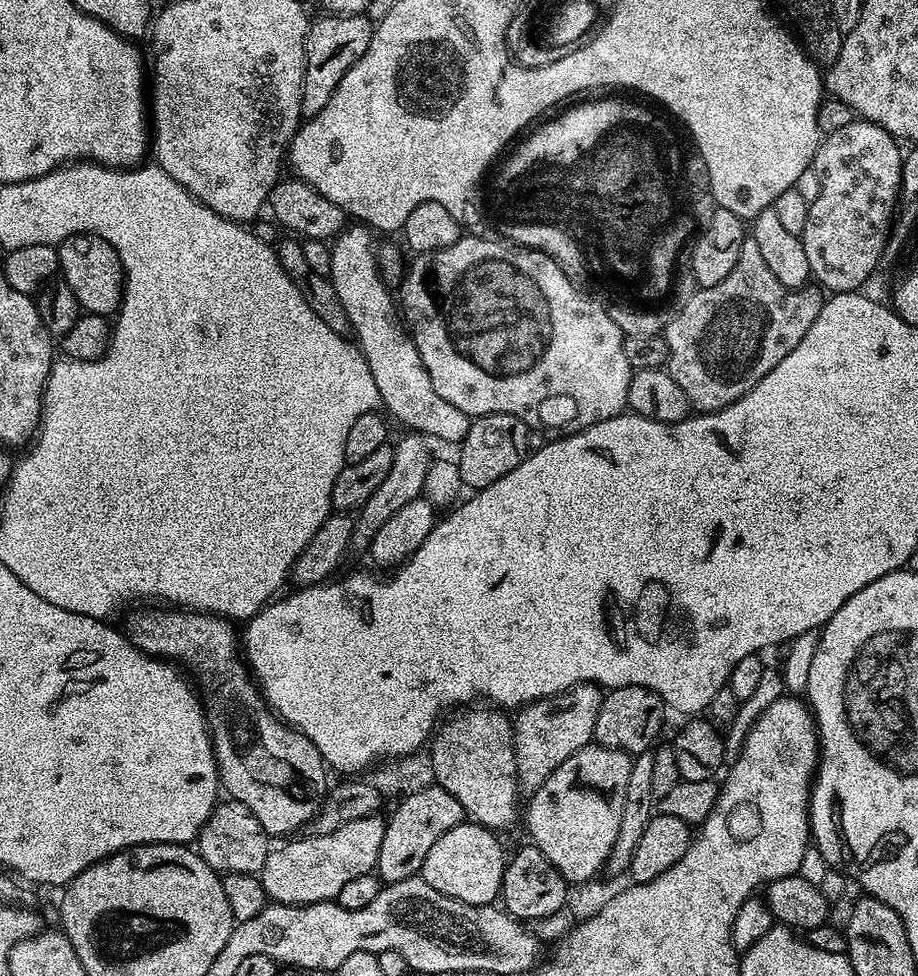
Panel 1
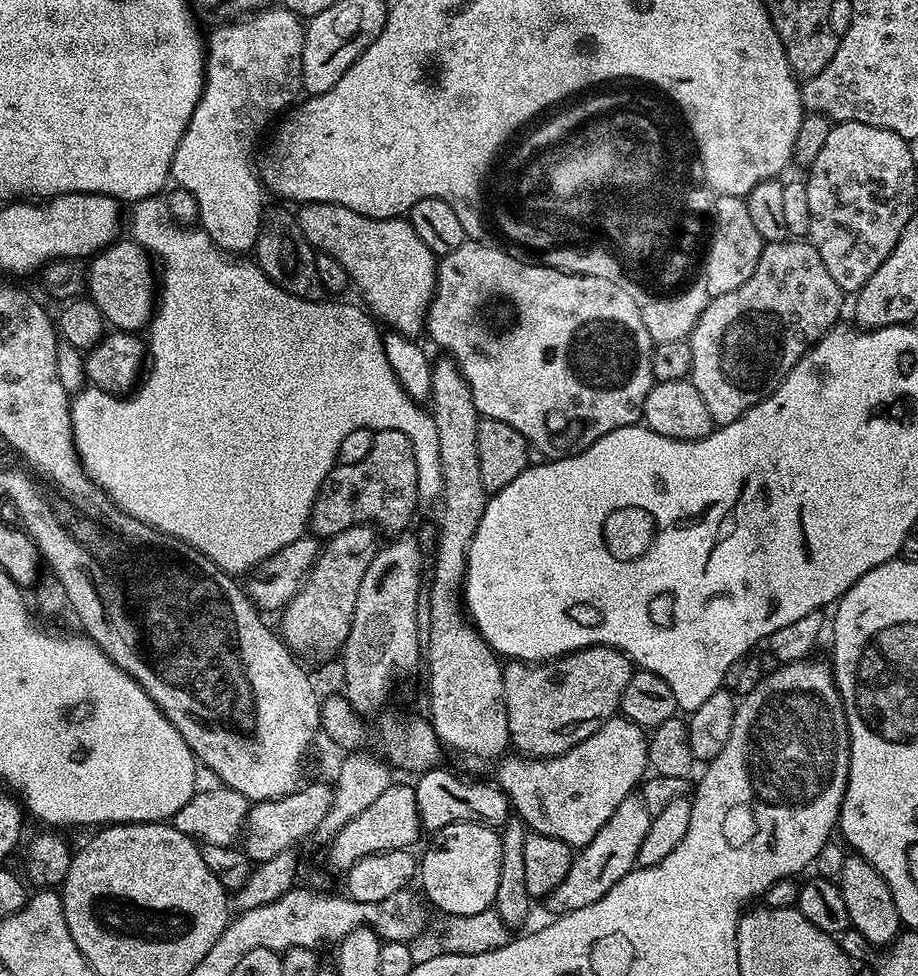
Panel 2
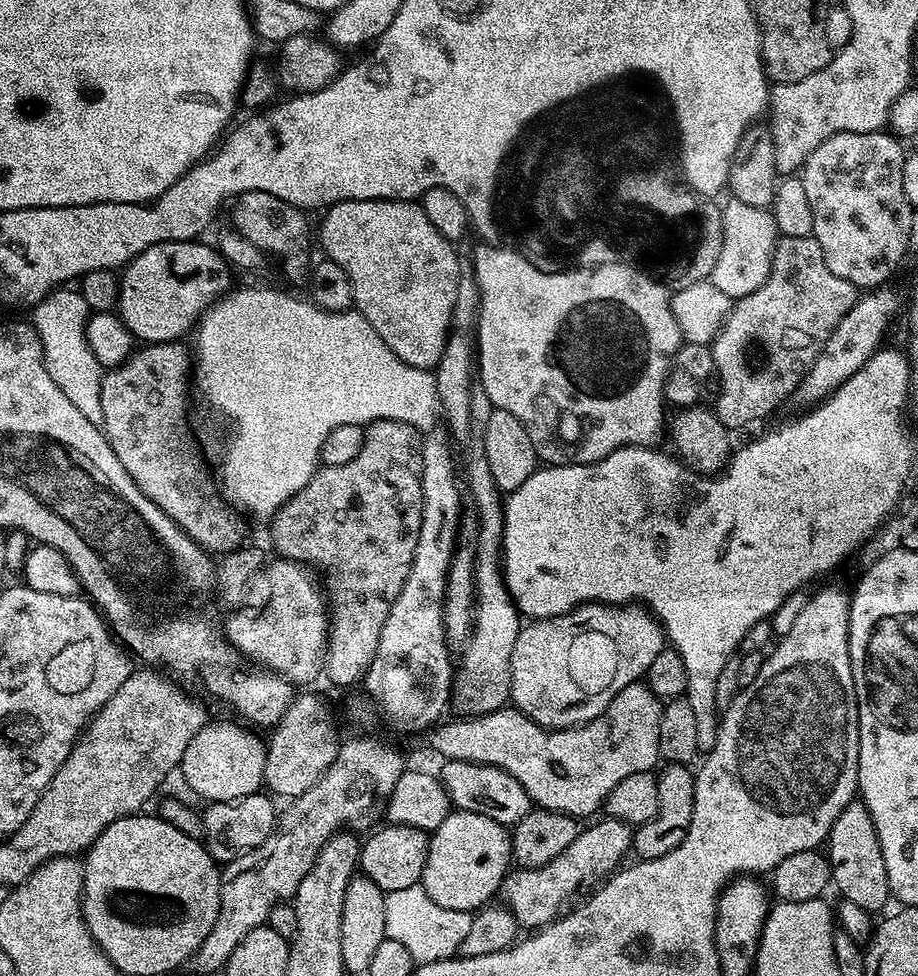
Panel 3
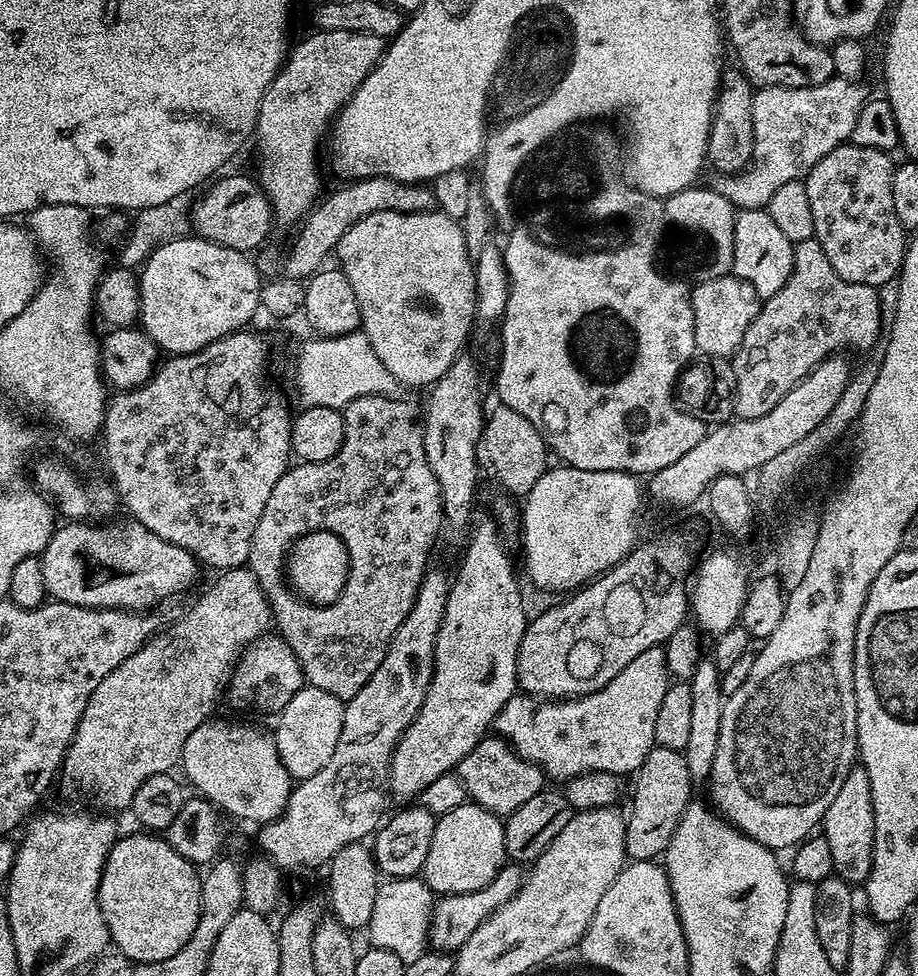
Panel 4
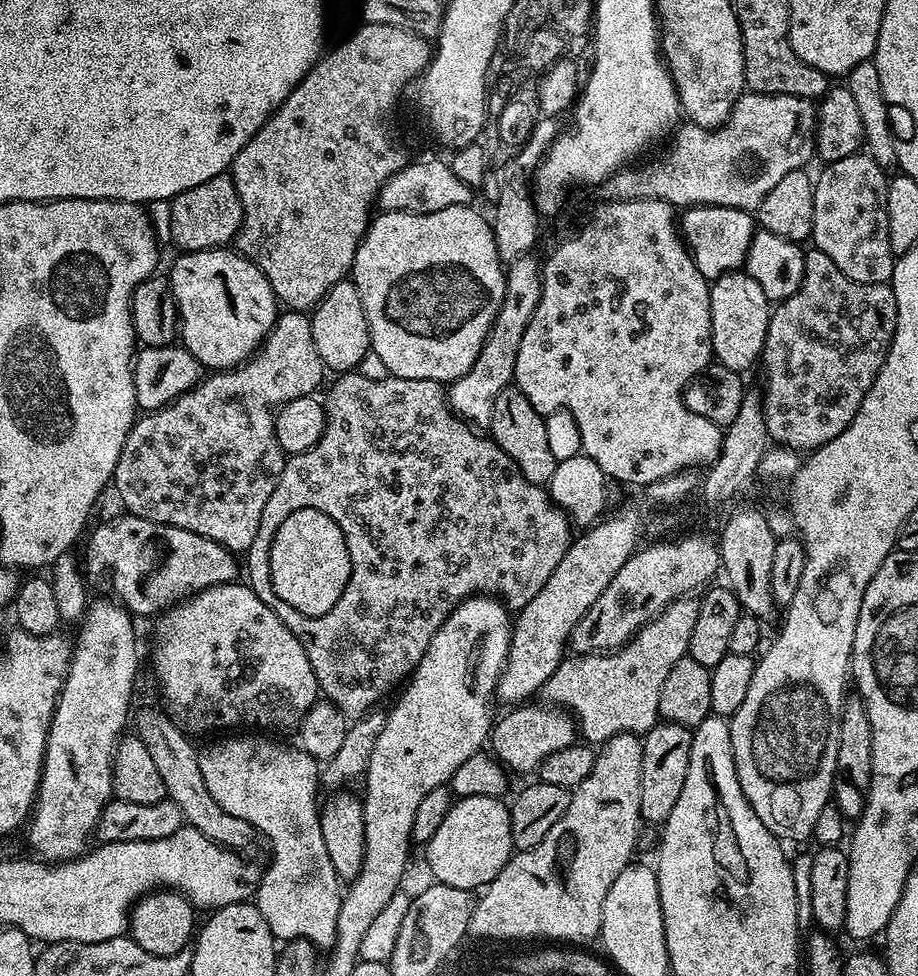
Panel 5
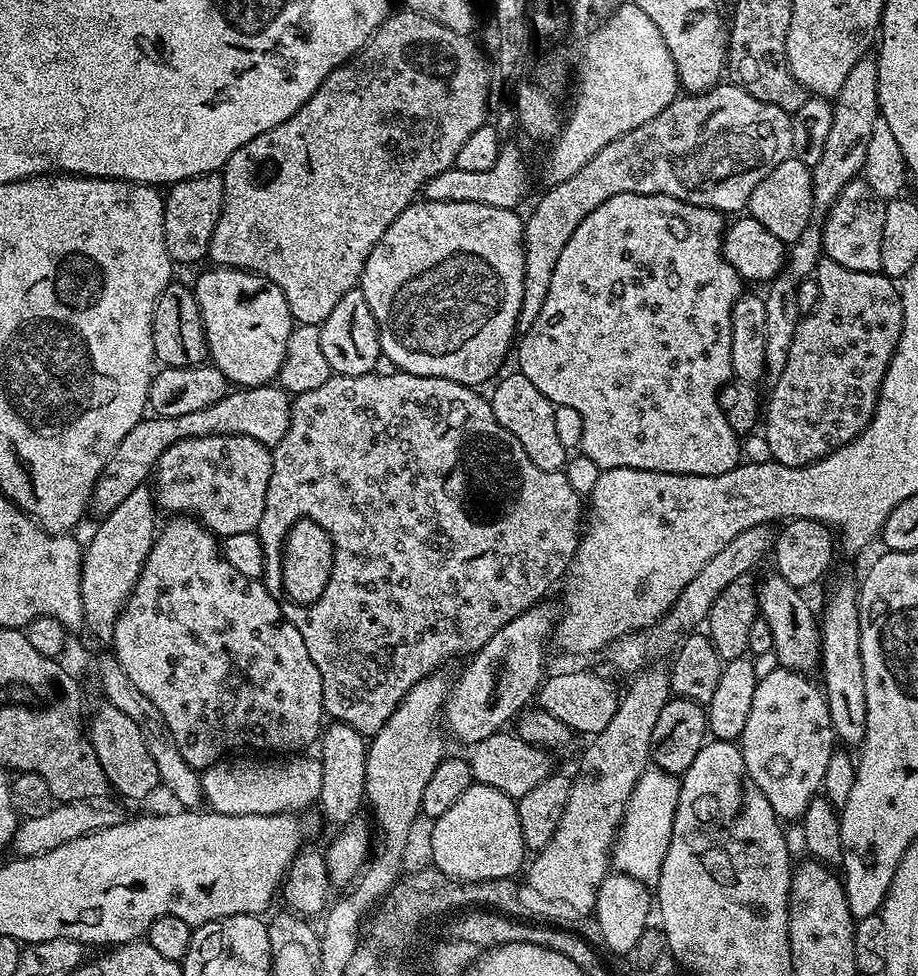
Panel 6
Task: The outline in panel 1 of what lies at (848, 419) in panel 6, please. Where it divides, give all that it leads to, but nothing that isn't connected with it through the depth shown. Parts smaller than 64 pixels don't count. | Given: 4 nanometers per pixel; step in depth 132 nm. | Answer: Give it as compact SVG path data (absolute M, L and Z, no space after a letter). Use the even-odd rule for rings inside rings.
M746 238L742 242L742 254L738 254L738 262L734 262L734 270L730 270L730 274L726 274L726 278L722 282L718 282L718 286L710 286L709 288L697 287L694 298L690 298L690 302L680 304L678 308L680 313L672 321L670 319L667 321L662 333L668 347L666 371L674 378L674 382L678 382L678 386L682 386L686 398L692 403L693 409L697 413L722 410L734 403L738 398L742 398L742 394L746 394L759 380L766 378L766 374L770 374L770 370L774 370L774 366L778 366L778 362L782 362L782 358L786 358L786 354L790 354L790 350L794 350L794 346L798 346L798 342L802 342L802 337L805 336L806 330L810 330L810 326L814 326L814 318L818 318L818 310L822 310L824 302L825 297L819 287L805 286L797 290L782 286L782 282L778 282L774 278L774 274L770 274L770 266L766 266L765 260L762 259L762 254L758 254L758 242L754 242L751 238Z

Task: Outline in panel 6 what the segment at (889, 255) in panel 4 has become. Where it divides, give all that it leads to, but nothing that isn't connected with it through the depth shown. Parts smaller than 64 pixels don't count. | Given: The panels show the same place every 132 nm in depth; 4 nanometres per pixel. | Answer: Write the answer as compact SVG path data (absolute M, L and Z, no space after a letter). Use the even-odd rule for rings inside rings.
M857 178L848 183L846 190L838 194L834 206L822 220L823 255L846 266L846 270L880 272L882 266L882 226L886 222L885 201L881 200L868 183Z

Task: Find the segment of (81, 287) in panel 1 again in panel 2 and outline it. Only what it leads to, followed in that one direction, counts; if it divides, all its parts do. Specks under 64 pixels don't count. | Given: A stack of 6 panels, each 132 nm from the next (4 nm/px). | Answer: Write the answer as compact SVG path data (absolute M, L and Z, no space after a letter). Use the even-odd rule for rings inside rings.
M120 238L87 261L87 299L98 306L113 329L133 334L147 329L154 311L154 268L152 272L148 260L149 255L139 244L128 238Z

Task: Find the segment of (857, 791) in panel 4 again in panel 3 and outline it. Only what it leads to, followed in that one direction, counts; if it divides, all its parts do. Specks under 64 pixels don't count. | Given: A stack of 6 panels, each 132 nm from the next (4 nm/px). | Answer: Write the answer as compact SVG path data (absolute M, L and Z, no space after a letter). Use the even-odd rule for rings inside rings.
M863 802L848 804L846 810L842 810L838 818L834 818L834 826L826 841L826 855L832 865L832 884L841 892L839 895L843 899L854 902L871 914L876 914L876 911L890 900L882 846L874 830L870 810Z

